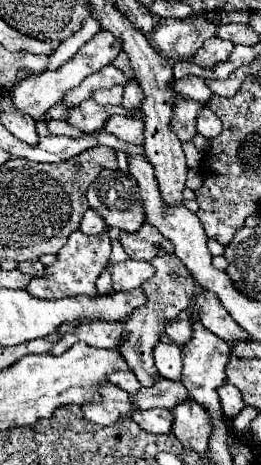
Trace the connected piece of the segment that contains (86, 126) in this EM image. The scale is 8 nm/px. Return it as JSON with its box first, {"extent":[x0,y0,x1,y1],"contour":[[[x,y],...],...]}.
{"extent":[63,99,143,133],"contour":[[[85,99],[85,103],[81,103],[81,107],[73,107],[73,111],[69,111],[69,115],[63,121],[77,127],[83,133],[93,133],[93,131],[101,131],[105,119],[111,115],[141,118],[143,111],[141,107],[133,111],[125,111],[123,107],[101,107],[93,103],[93,99]]]}

